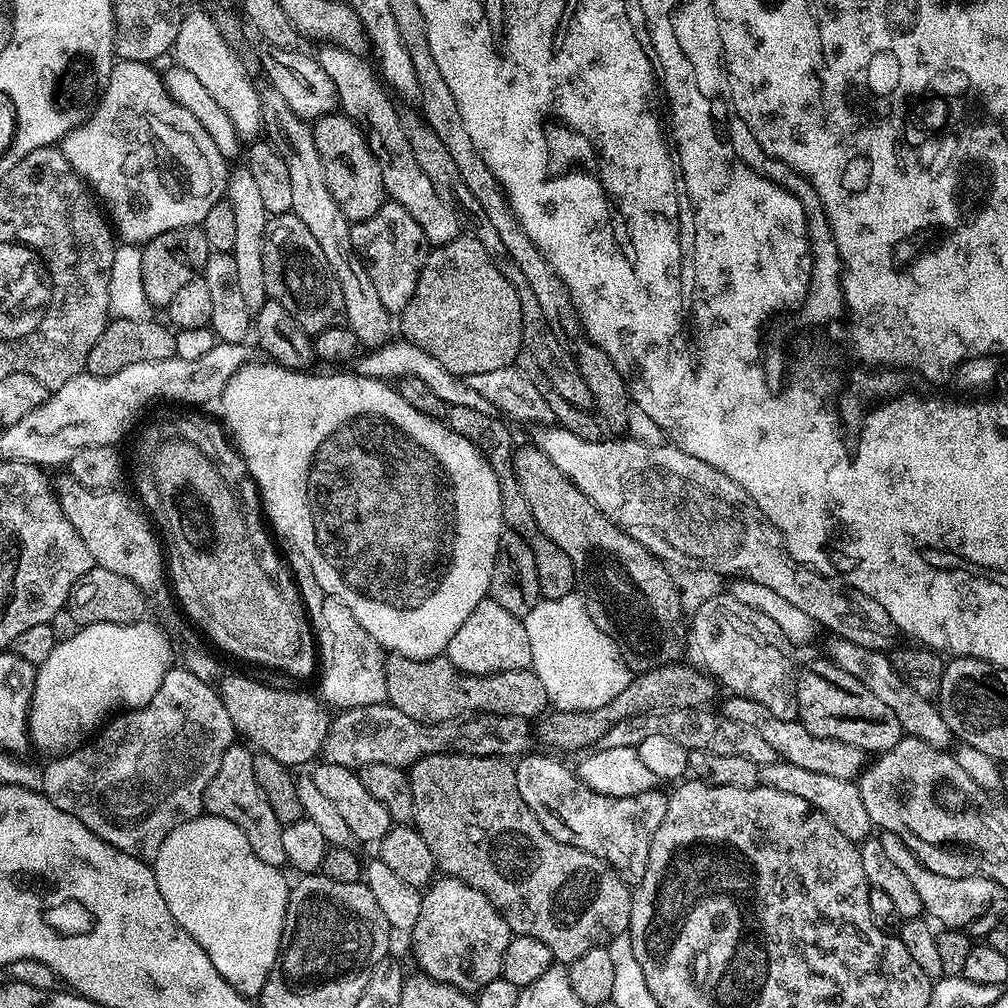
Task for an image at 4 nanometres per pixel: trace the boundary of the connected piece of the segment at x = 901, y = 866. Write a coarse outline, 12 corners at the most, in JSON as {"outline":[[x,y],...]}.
{"outline":[[881,831],[882,850],[910,878],[925,913],[967,929],[996,901],[997,881],[927,868],[909,841]]}

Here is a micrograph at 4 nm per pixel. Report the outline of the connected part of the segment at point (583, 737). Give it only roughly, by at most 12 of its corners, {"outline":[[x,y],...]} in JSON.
{"outline":[[677,662],[633,675],[618,698],[553,711],[539,743],[557,753],[599,745],[626,718],[703,708],[717,681]]}

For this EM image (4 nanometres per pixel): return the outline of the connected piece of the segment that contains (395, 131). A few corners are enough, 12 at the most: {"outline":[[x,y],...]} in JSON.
{"outline":[[319,50],[339,111],[360,125],[387,199],[429,245],[457,240],[461,213],[418,166],[377,71]]}

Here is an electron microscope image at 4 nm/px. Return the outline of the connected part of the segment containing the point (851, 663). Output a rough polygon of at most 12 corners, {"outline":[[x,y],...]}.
{"outline":[[839,639],[830,656],[894,710],[907,735],[947,749],[939,707],[885,653]]}

